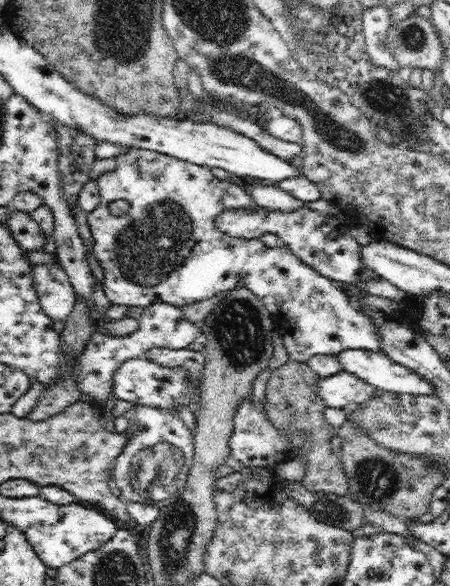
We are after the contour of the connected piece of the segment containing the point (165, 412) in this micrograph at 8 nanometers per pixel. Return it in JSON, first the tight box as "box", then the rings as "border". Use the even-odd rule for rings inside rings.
{"box":[112,405,194,509],"border":[[[134,405],[116,417],[115,431],[128,433],[126,446],[117,456],[113,466],[112,477],[121,490],[120,498],[124,502],[151,501],[161,509],[177,502],[178,496],[185,489],[187,468],[193,461],[194,432],[184,424],[172,408]]]}

